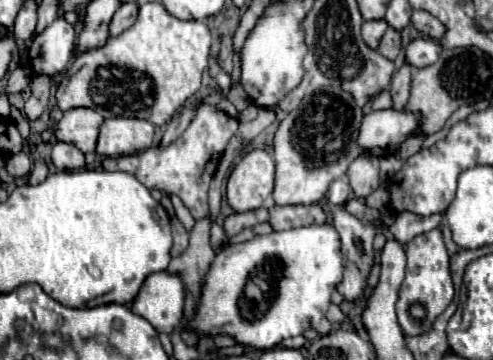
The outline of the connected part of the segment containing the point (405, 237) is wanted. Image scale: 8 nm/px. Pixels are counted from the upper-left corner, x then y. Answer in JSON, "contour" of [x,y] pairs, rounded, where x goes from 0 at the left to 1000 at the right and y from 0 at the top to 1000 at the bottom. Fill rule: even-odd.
{"contour":[[[811,592],[799,614],[799,625],[791,631],[791,653],[803,658],[803,669],[811,669],[811,681],[828,681],[828,669],[836,669],[844,653],[852,647],[868,647],[880,631],[888,631],[888,619],[897,614],[897,597],[872,597],[872,603],[852,603],[840,592]]]}

